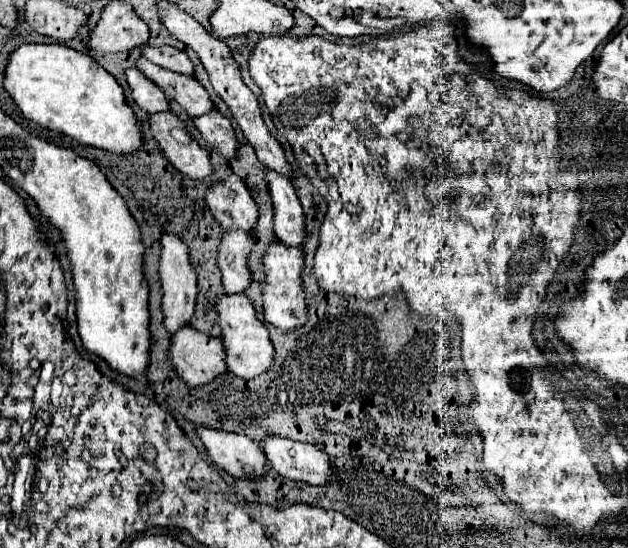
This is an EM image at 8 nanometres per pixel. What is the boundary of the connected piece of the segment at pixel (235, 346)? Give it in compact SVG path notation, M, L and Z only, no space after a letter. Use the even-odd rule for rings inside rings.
M224 293L214 299L214 309L218 313L218 325L222 329L222 345L226 351L226 367L230 373L242 379L252 379L272 365L274 347L262 321L258 321L250 299L244 293Z

